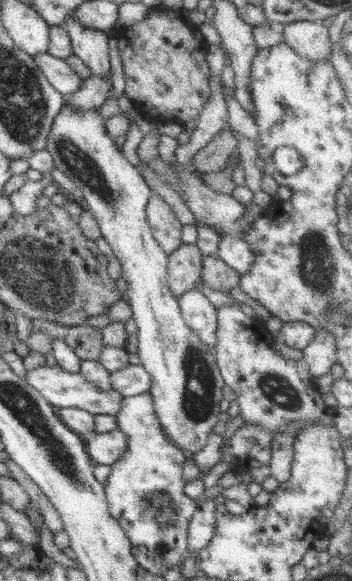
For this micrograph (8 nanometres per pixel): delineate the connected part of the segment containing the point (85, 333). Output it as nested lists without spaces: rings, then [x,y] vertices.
[[[83,324],[67,329],[64,340],[81,360],[99,361],[103,343],[99,329]]]

